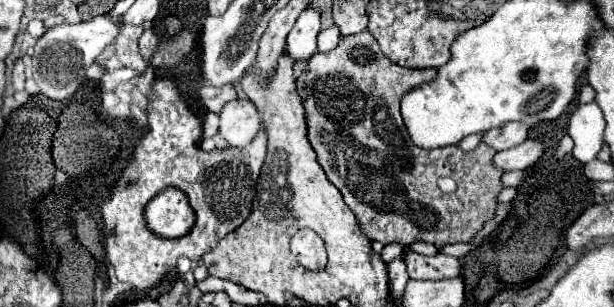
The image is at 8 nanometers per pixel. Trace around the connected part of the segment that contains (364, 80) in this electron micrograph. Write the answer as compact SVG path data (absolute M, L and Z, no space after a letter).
M361 31L357 35L351 35L351 37L341 37L339 45L329 51L329 53L315 53L309 61L307 61L307 67L305 71L301 73L301 77L297 79L297 91L299 95L303 97L305 101L305 113L307 113L307 131L309 131L309 141L311 141L311 147L315 149L317 153L317 161L319 165L323 167L323 171L327 173L327 179L341 191L343 195L343 201L345 205L355 213L357 217L357 225L361 229L361 233L373 243L373 241L381 241L383 245L391 245L391 243L399 243L403 247L409 247L411 243L417 243L417 241L425 241L425 243L433 243L437 249L443 249L445 245L453 245L453 243L469 243L477 237L477 233L485 227L487 221L491 221L495 217L495 211L499 207L499 193L505 189L503 187L503 181L501 177L505 175L503 169L497 169L493 165L493 157L497 155L495 149L489 149L489 145L483 145L483 141L479 143L477 149L473 151L463 151L459 149L457 145L453 147L445 147L445 149L421 149L417 147L405 125L403 125L403 119L401 119L401 111L399 111L399 103L401 103L401 97L405 93L409 93L411 89L415 87L421 87L423 83L429 83L433 77L437 77L437 69L405 69L405 67L399 67L397 63L389 61L381 49L379 49L379 43L377 39L369 33L369 31Z

